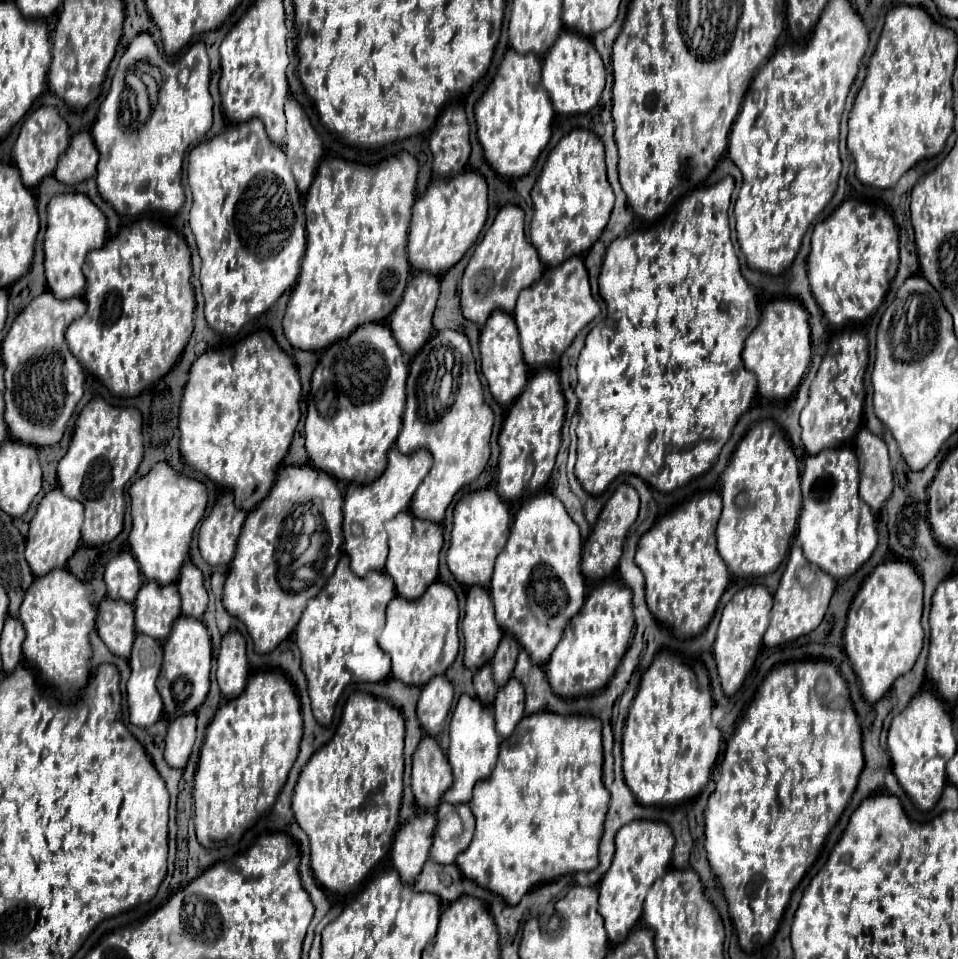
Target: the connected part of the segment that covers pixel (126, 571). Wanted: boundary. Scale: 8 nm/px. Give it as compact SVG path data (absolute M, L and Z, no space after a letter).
M119 552L109 560L103 580L107 584L107 596L113 600L119 598L133 602L139 588L143 586L143 576L139 574L135 558L129 552Z

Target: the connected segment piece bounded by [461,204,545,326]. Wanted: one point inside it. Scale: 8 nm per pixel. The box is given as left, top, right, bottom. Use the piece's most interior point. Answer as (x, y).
(504, 262)

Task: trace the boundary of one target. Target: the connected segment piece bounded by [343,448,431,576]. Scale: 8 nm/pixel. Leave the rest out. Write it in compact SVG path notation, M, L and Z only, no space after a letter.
M391 448L391 456L387 456L387 468L383 470L383 476L375 480L375 484L363 484L363 488L359 488L359 484L349 484L343 504L343 538L345 552L351 558L351 570L357 576L365 576L371 570L383 570L383 564L387 562L385 524L409 508L411 496L415 494L429 468L431 454L427 450L401 454L397 448Z

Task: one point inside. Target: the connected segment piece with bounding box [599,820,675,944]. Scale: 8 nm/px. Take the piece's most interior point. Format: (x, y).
(643, 849)

